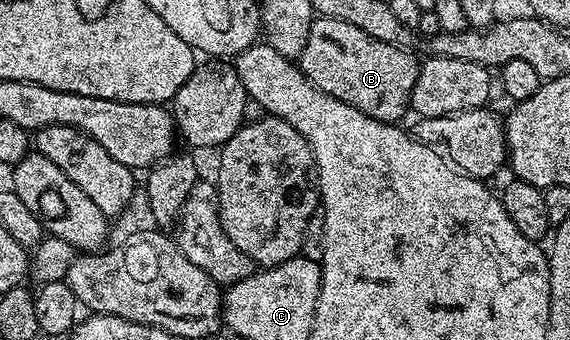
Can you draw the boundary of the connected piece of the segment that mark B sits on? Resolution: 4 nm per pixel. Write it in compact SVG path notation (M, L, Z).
M314 16L299 68L319 91L353 105L371 119L397 123L402 120L405 109L407 113L410 108L409 96L419 68L418 58L413 58L409 51L400 45L371 39L367 31L359 31L352 23L343 23L343 19Z

